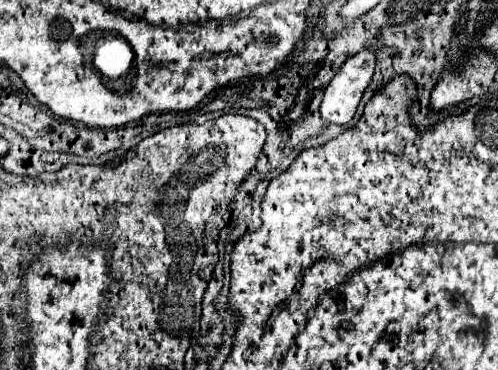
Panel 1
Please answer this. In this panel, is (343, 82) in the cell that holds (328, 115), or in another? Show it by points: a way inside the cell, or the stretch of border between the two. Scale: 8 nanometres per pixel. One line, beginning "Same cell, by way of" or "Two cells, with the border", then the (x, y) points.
Same cell, by way of (326, 114)

